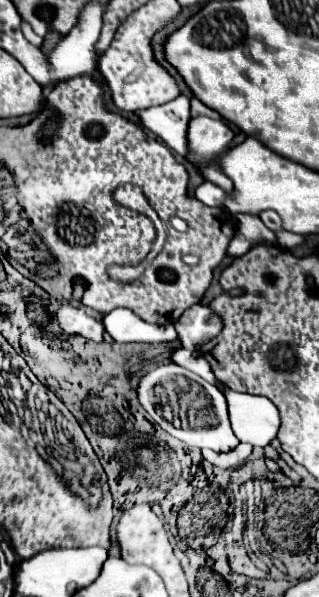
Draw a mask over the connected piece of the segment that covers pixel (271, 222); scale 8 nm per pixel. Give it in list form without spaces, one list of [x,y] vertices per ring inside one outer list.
[[[264,210],[264,212],[260,214],[260,218],[262,218],[262,222],[264,222],[270,230],[274,230],[274,232],[282,230],[282,220],[280,220],[280,216],[278,216],[274,210]]]

